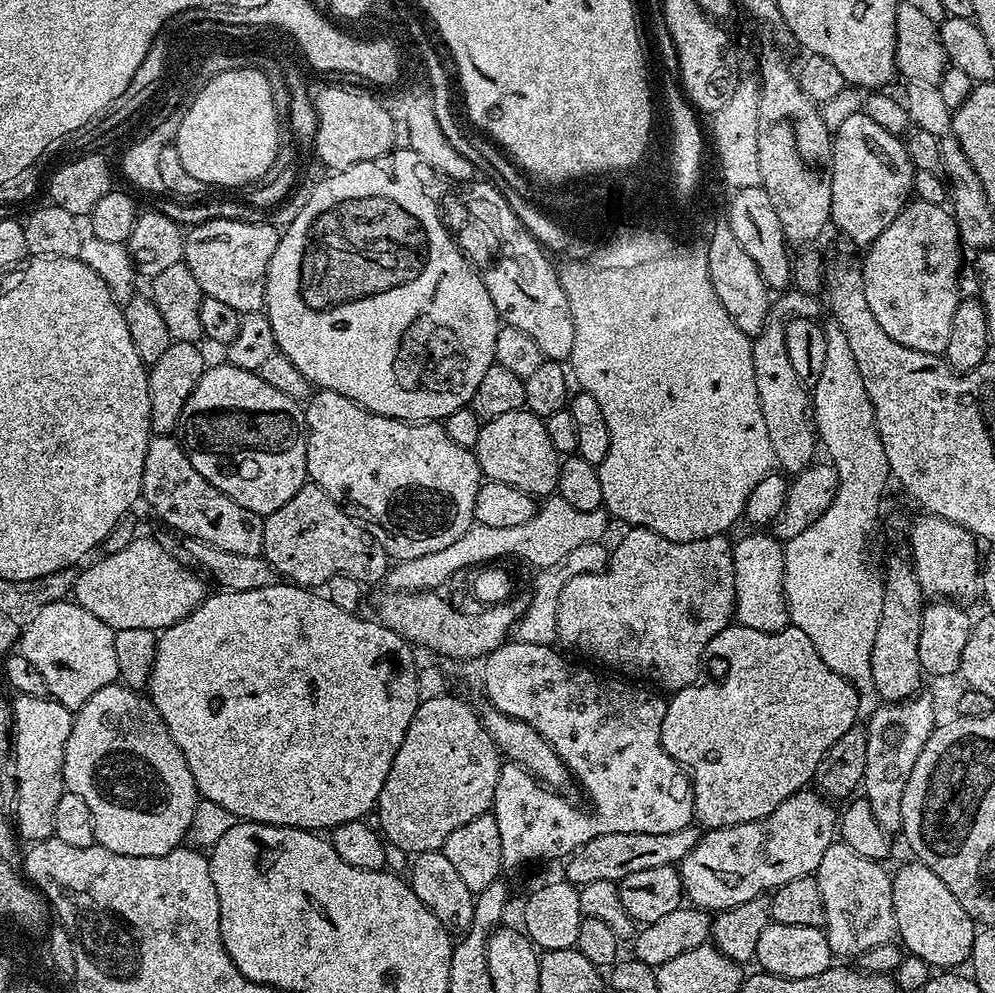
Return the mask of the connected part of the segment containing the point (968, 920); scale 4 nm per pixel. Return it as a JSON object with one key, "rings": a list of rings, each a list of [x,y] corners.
{"rings":[[[911,862],[904,864],[892,876],[892,897],[896,936],[908,947],[911,955],[922,958],[936,970],[952,970],[955,964],[969,959],[978,931],[977,921],[950,894],[946,882],[934,874],[925,864]]]}

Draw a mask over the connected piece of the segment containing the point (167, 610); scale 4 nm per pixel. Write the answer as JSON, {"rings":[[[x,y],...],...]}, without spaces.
{"rings":[[[144,534],[137,535],[126,550],[118,550],[118,554],[109,556],[101,555],[99,559],[97,564],[77,575],[71,595],[82,610],[90,610],[94,618],[102,618],[102,622],[113,630],[121,628],[159,633],[182,622],[182,618],[189,616],[204,601],[205,577],[187,563],[184,565],[166,545]]]}

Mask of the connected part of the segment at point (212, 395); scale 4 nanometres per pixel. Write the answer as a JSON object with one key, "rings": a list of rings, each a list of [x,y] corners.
{"rings":[[[227,362],[213,368],[212,365],[205,367],[202,378],[198,378],[198,386],[194,386],[190,398],[186,398],[178,436],[187,449],[190,466],[194,466],[206,482],[234,498],[238,506],[246,506],[246,510],[254,510],[254,514],[259,516],[274,514],[274,510],[290,502],[290,498],[294,498],[309,479],[304,408],[294,398],[286,398],[282,390],[274,390],[274,386],[263,380],[259,372],[242,370]]]}

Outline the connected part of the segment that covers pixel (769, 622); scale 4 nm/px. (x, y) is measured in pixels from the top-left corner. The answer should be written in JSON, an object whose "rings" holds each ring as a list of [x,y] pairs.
{"rings":[[[750,534],[733,545],[737,621],[746,628],[764,633],[780,632],[789,625],[784,594],[784,547],[775,535]]]}

